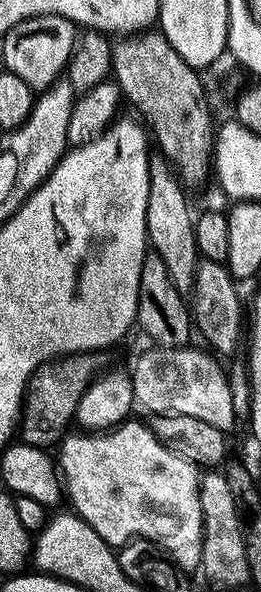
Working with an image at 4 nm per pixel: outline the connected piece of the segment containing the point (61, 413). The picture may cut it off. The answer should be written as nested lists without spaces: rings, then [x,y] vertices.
[[[75,353],[71,357],[59,357],[49,361],[31,375],[25,391],[25,403],[21,407],[19,437],[22,442],[46,451],[58,446],[66,436],[65,428],[74,424],[77,408],[89,384],[102,372],[97,353]]]

